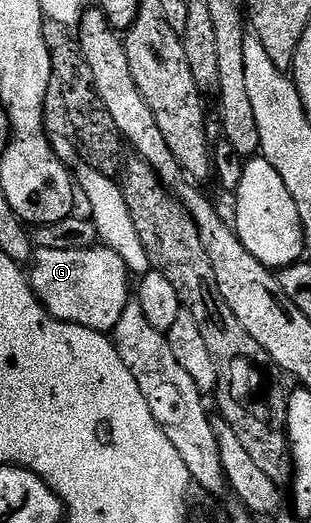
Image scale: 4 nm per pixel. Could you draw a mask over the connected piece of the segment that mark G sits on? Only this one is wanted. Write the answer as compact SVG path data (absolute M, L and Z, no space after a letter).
M107 246L84 250L37 249L28 268L28 279L48 314L97 332L113 333L120 314L124 314L124 306L132 300L132 275L120 255Z

